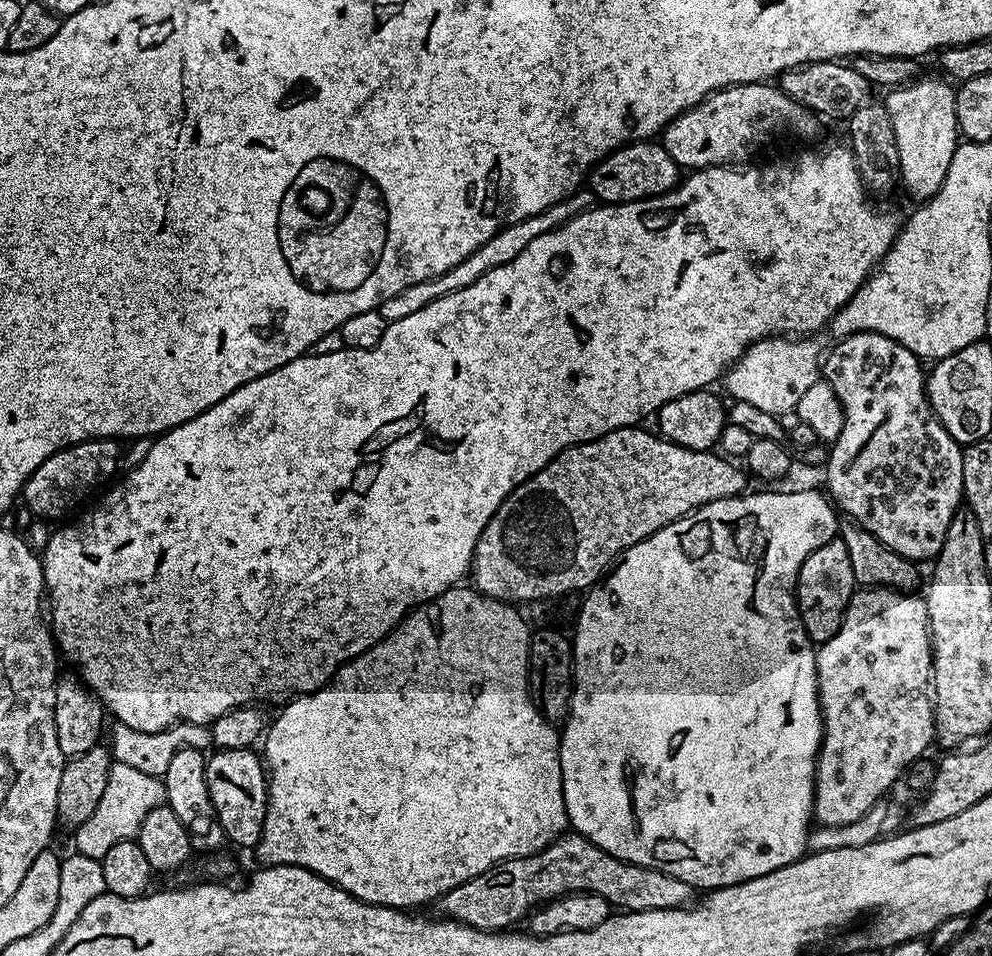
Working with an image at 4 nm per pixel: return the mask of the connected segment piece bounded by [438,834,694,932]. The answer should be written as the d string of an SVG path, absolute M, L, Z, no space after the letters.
M561 834L541 852L503 860L490 870L454 886L438 901L439 915L483 932L508 930L525 919L533 910L571 892L593 892L606 898L609 905L629 912L670 910L685 907L694 890L682 878L674 878L657 868L627 864L606 854L594 842L579 834Z

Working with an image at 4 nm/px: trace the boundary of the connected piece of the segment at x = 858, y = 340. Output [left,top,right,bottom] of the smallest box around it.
[822,332,964,562]

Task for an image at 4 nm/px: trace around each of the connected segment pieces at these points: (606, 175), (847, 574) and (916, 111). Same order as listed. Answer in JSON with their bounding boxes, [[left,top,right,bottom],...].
[[590,139,682,204],[796,538,857,645],[884,78,960,204]]

